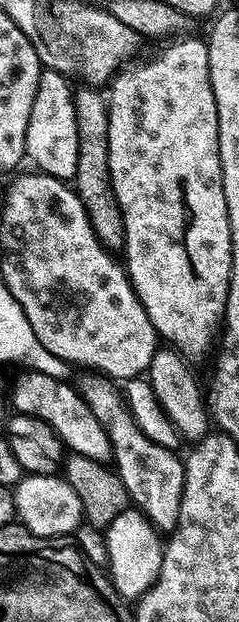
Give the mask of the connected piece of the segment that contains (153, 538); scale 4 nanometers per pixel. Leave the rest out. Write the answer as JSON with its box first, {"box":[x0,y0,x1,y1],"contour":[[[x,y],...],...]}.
{"box":[104,507,165,599],"contour":[[[129,507],[120,512],[118,519],[109,523],[104,538],[108,547],[106,569],[110,574],[112,586],[125,599],[143,597],[144,592],[156,582],[156,576],[162,567],[165,542],[162,540],[161,530],[153,525],[145,513],[135,507]]]}

